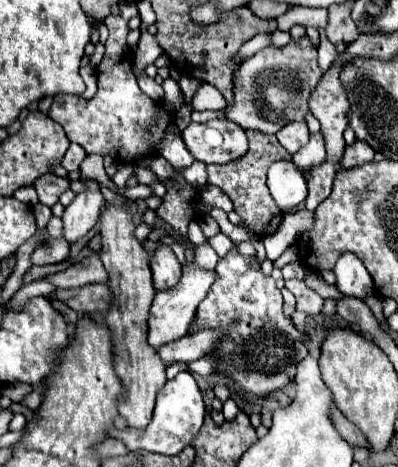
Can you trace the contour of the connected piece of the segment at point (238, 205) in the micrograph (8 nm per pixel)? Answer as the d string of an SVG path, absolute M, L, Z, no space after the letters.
M246 131L246 135L250 141L248 153L226 165L208 165L208 183L218 185L232 199L234 211L242 219L240 227L244 227L250 235L262 239L266 235L272 235L280 227L282 217L284 217L284 213L279 210L266 187L266 171L274 161L286 159L286 157L290 157L290 153L286 153L286 149L282 149L276 135L254 133L254 131Z

